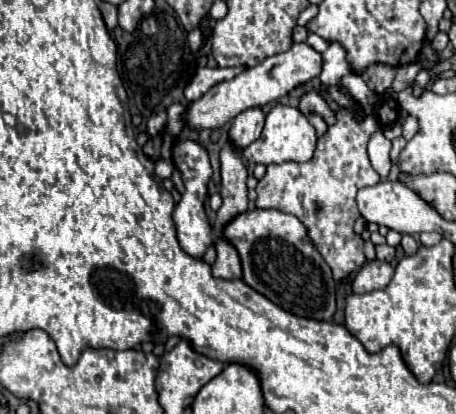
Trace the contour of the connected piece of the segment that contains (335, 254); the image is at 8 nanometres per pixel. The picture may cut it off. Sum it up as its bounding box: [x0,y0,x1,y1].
[257,109,379,281]

